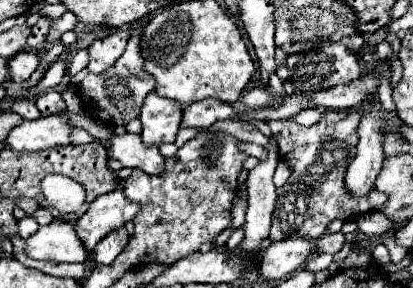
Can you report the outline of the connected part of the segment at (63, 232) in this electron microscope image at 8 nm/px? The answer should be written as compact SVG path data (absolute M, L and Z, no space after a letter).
M61 220L41 226L33 236L29 236L25 240L25 252L33 260L53 262L87 262L89 258L73 224Z

